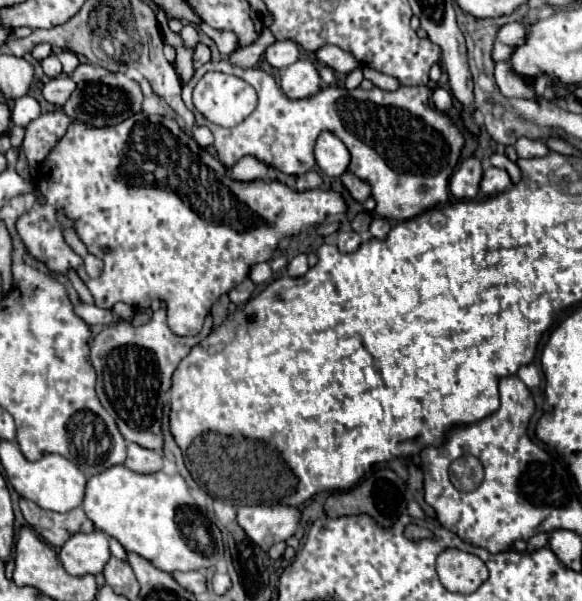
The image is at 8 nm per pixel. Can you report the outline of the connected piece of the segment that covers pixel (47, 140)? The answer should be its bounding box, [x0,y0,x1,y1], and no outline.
[21,114,69,168]

